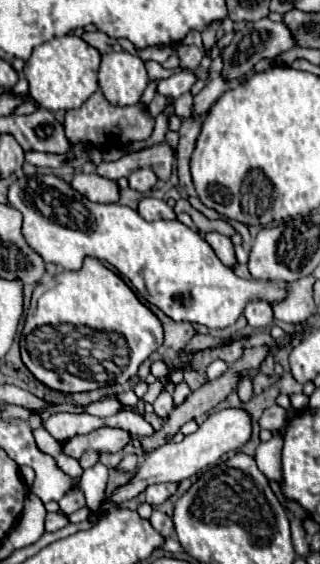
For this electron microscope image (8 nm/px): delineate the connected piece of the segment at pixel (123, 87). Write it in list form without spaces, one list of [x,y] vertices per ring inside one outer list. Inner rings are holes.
[[[129,51],[105,53],[99,69],[99,87],[111,105],[135,105],[149,83],[143,61]]]

